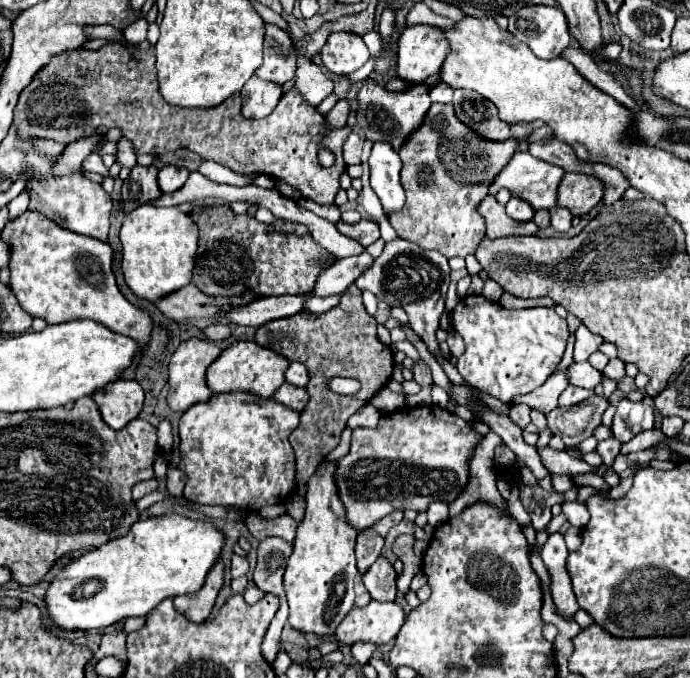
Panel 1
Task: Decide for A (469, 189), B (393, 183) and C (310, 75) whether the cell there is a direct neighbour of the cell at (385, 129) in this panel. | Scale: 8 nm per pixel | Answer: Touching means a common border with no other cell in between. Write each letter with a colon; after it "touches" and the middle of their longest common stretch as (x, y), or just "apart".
A: touches (416, 127)
B: touches (387, 141)
C: apart

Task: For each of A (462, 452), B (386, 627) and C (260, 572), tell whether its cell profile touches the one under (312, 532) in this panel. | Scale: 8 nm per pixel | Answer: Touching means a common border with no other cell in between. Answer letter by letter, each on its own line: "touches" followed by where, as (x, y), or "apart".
A: touches (341, 499)
B: touches (341, 620)
C: touches (290, 555)

